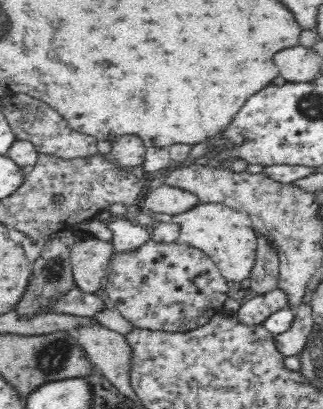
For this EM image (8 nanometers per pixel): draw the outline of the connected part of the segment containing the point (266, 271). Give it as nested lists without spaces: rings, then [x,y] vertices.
[[[258,236],[256,262],[250,272],[251,295],[263,295],[278,287],[280,260],[266,237]]]

